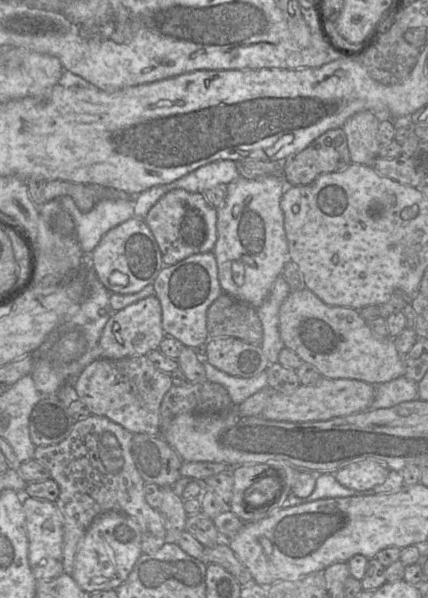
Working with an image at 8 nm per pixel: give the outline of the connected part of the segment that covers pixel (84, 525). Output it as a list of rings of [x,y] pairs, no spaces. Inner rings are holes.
[[[90,415],[76,421],[70,434],[58,444],[37,446],[34,459],[43,464],[50,472],[51,478],[59,486],[60,494],[55,501],[63,523],[63,571],[71,575],[77,545],[90,524],[105,512],[122,512],[131,516],[141,530],[141,551],[150,554],[158,551],[167,542],[167,530],[163,517],[157,509],[152,508],[145,499],[145,481],[139,474],[131,452],[133,433],[105,416]]]

